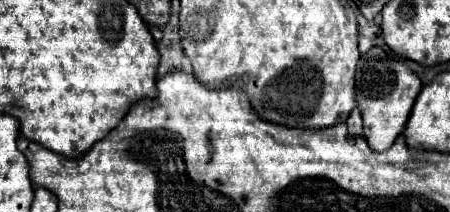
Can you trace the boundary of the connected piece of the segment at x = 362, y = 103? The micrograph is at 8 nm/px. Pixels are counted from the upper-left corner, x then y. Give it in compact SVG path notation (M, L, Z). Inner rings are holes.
M371 48L357 64L355 92L357 108L363 116L363 138L371 150L383 152L403 134L415 98L421 92L421 80L401 60L389 58L381 48Z

